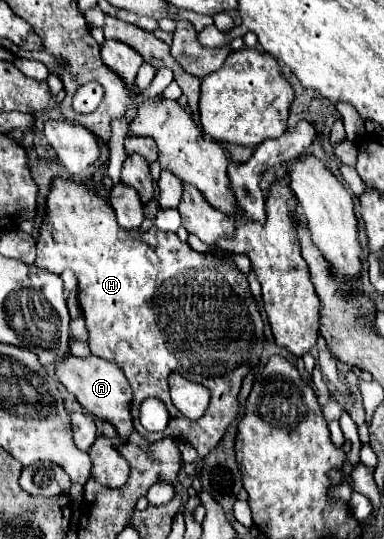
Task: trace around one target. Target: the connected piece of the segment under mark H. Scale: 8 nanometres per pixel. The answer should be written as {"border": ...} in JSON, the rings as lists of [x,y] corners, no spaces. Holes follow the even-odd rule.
{"border":[[[60,177],[52,181],[52,189],[46,199],[46,219],[40,227],[36,251],[38,267],[46,267],[57,275],[63,272],[63,267],[70,267],[76,273],[78,301],[90,331],[88,345],[92,355],[114,361],[124,371],[134,391],[130,413],[136,433],[152,443],[164,437],[190,443],[196,447],[200,457],[206,457],[220,443],[226,427],[236,419],[240,411],[238,395],[242,389],[242,379],[260,361],[264,347],[264,323],[256,299],[250,293],[246,275],[240,273],[228,259],[220,259],[214,253],[196,253],[188,243],[180,241],[176,233],[160,231],[156,227],[150,227],[146,233],[122,229],[106,199],[84,185]],[[172,373],[180,373],[182,377],[200,383],[210,391],[210,405],[200,419],[188,421],[174,405],[170,405],[168,377]],[[148,397],[162,399],[170,411],[168,427],[160,433],[150,433],[140,425],[140,405]]]}

